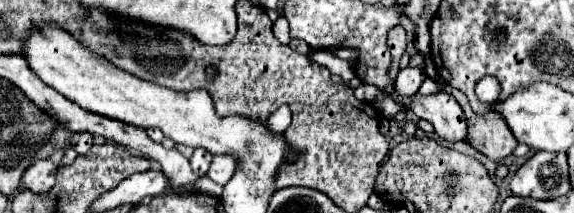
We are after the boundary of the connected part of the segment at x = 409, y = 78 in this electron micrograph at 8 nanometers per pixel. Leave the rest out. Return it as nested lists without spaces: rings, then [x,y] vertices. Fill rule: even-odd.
[[[425,64],[401,68],[399,74],[397,74],[397,78],[395,78],[397,94],[401,94],[401,96],[411,96],[411,94],[415,94],[415,92],[419,90],[419,86],[423,84],[425,78],[427,78]]]

